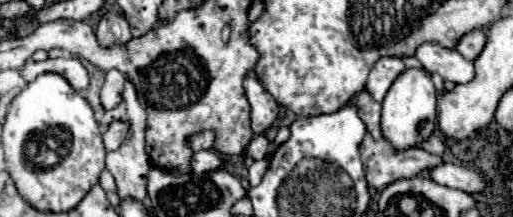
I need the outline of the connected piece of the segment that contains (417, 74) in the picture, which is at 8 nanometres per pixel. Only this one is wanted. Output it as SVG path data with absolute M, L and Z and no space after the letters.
M404 69L382 101L382 133L396 147L406 149L406 145L418 147L422 139L432 135L436 129L436 89L426 69Z

